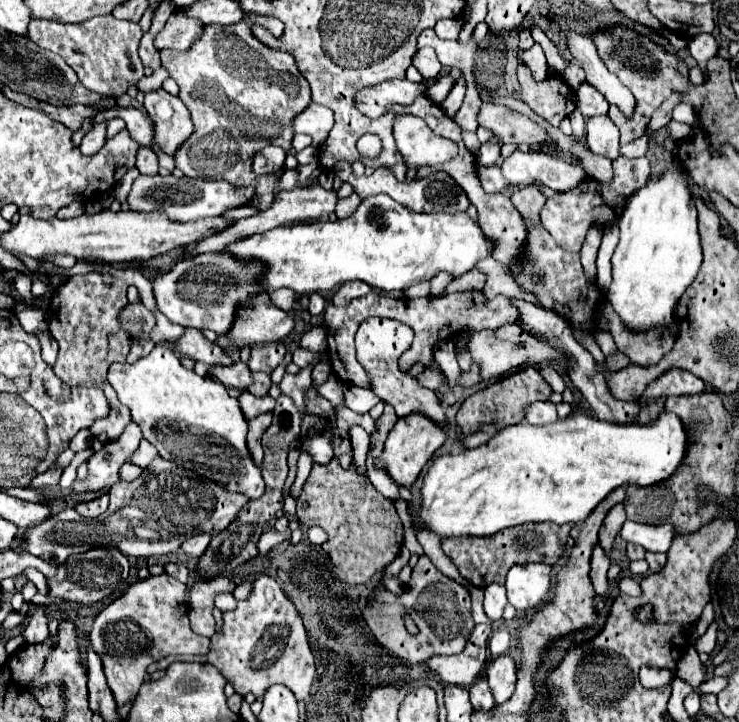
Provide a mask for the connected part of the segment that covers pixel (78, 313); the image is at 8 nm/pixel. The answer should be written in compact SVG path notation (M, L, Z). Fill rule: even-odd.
M99 273L75 275L67 277L53 293L51 305L47 309L49 333L59 343L59 357L53 365L53 371L63 383L83 385L83 387L101 387L111 403L109 417L93 423L89 429L91 435L99 437L105 433L107 437L119 437L123 429L131 423L129 409L117 401L113 387L107 381L107 369L113 363L123 363L131 349L131 333L119 323L119 313L127 307L127 285L123 281L115 281L115 285L107 287Z

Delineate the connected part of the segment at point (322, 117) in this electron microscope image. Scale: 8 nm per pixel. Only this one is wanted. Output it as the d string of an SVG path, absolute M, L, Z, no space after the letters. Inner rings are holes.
M311 103L295 119L295 133L307 133L313 137L313 147L321 147L333 127L333 111L325 105Z

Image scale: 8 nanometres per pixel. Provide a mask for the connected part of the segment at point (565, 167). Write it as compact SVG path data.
M515 151L503 161L501 169L507 183L529 185L533 181L541 181L555 191L573 189L581 181L581 177L585 177L583 167L571 165L561 157L553 157L541 151L529 151L529 153Z

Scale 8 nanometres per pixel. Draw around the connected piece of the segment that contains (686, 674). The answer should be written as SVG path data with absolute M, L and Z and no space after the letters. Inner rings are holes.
M690 647L685 651L677 664L677 676L691 687L699 687L705 677L705 666L700 661L697 651Z

